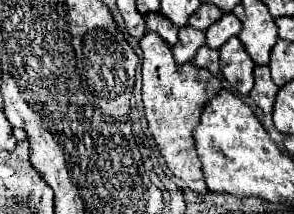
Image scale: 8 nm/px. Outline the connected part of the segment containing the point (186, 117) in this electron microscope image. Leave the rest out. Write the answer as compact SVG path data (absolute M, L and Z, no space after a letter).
M147 32L141 40L143 50L143 106L149 122L149 130L155 136L159 152L163 154L169 170L181 178L193 192L207 194L207 184L203 182L201 162L195 154L193 130L199 124L203 106L217 96L221 90L221 80L211 76L207 70L197 70L193 64L179 66L173 60L171 48L157 34Z

